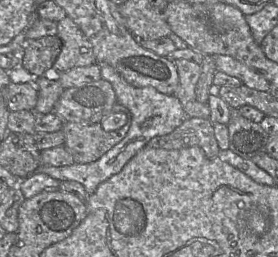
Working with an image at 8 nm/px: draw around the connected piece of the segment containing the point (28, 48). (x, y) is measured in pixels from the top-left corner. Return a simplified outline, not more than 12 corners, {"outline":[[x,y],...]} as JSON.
{"outline":[[57,35],[27,40],[21,66],[35,78],[53,71]]}

